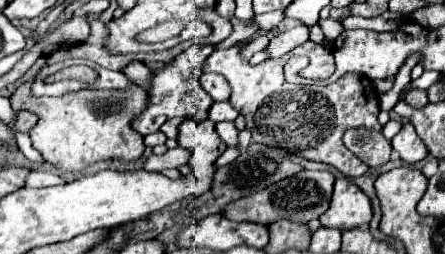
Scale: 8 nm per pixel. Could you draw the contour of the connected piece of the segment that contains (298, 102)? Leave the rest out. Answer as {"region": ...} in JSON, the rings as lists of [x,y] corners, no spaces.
{"region":[[[233,45],[223,51],[213,51],[207,57],[203,69],[221,73],[227,79],[227,83],[231,85],[229,103],[245,117],[253,143],[279,147],[291,155],[333,165],[345,177],[361,177],[367,167],[343,145],[343,135],[353,127],[365,127],[373,131],[383,129],[377,123],[379,97],[371,87],[371,81],[367,77],[361,77],[361,73],[345,73],[335,83],[325,87],[291,85],[283,77],[285,61],[292,56],[299,56],[291,53],[293,51],[277,61],[249,65],[241,61],[239,47]]]}

